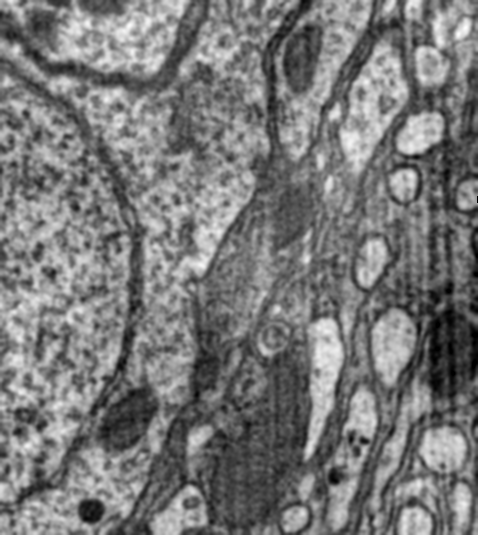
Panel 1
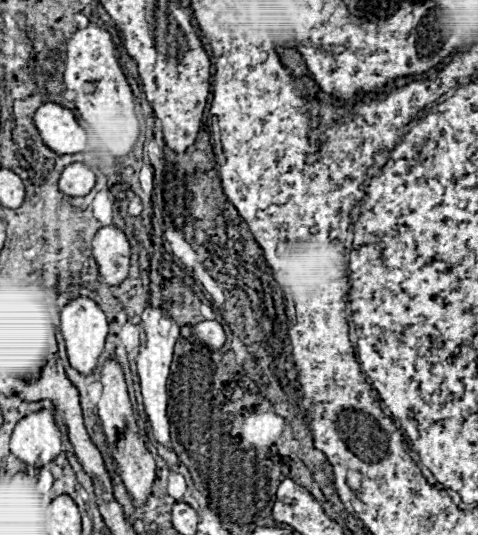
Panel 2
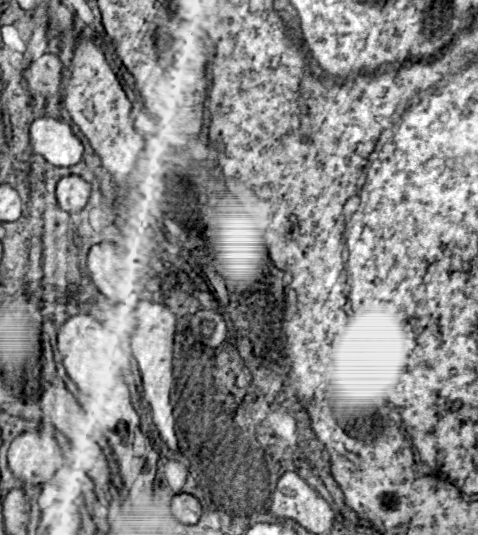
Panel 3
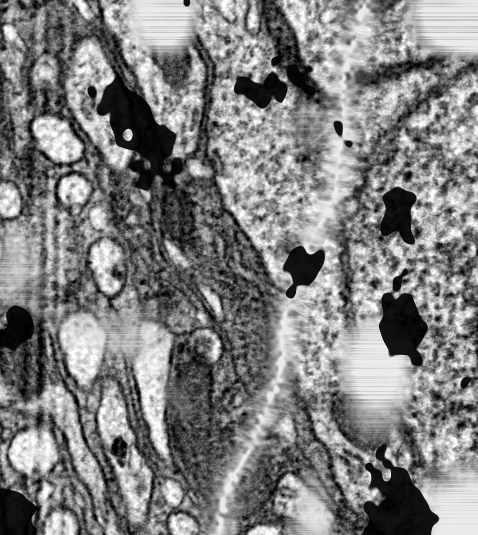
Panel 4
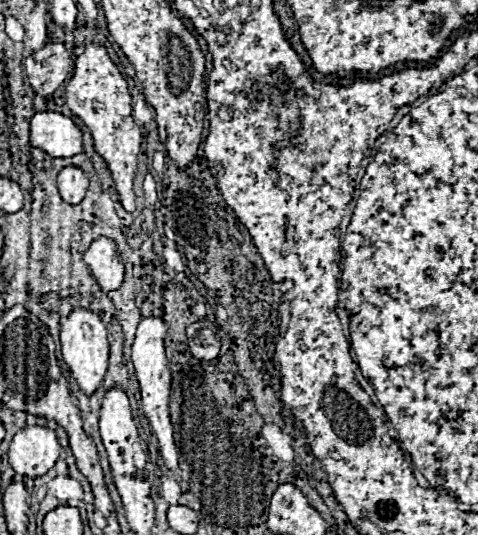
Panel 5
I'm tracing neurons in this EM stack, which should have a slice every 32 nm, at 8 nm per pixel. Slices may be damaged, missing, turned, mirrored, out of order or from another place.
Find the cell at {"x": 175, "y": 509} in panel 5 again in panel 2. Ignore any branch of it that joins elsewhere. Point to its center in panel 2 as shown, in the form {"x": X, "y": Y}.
{"x": 185, "y": 521}

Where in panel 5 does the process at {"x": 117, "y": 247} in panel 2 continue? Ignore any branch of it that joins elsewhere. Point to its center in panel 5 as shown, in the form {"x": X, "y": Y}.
{"x": 109, "y": 272}

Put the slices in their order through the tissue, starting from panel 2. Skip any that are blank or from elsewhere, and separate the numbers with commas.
2, 4, 3, 1, 5

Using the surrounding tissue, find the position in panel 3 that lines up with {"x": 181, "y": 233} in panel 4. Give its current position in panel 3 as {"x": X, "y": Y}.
{"x": 185, "y": 214}

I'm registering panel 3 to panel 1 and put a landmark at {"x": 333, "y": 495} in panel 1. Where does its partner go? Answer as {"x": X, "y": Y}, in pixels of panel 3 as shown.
{"x": 146, "y": 485}

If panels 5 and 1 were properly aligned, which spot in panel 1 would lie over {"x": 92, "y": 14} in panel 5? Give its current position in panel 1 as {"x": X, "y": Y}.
{"x": 385, "y": 14}

